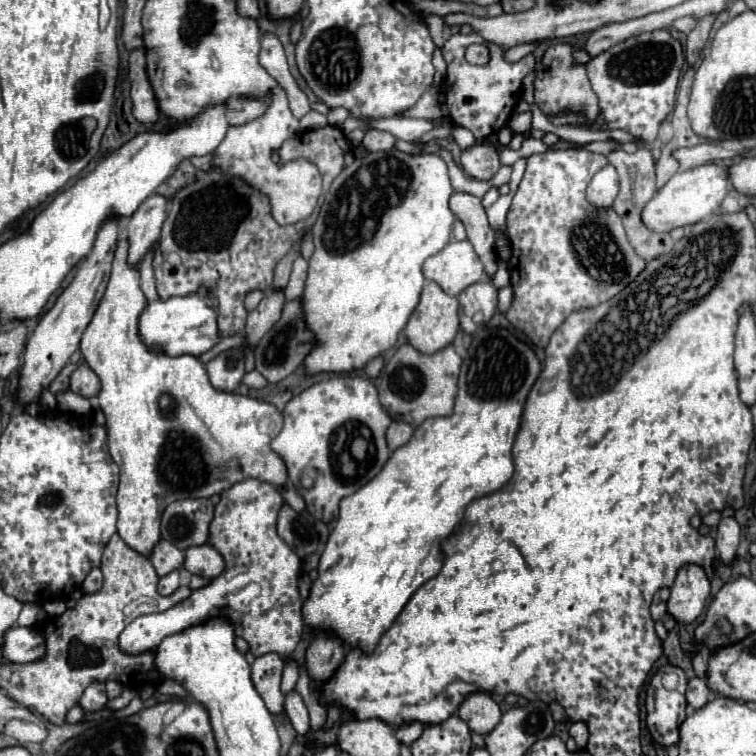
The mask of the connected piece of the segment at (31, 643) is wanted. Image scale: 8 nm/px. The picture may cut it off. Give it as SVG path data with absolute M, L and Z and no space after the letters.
M15 626L3 634L1 656L7 662L35 662L37 658L41 658L41 650L45 650L45 642L31 628Z

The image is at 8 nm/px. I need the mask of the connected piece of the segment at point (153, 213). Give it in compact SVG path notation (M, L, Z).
M153 194L137 208L137 212L131 214L127 224L127 242L129 242L127 262L131 266L135 266L145 256L145 252L157 242L161 226L165 222L165 206L167 198Z

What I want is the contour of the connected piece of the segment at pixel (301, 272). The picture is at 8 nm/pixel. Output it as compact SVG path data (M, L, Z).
M297 258L293 262L293 270L291 270L291 278L289 278L289 284L285 288L285 298L287 300L295 300L295 298L301 298L303 294L303 288L305 288L305 280L307 280L307 260L305 258Z

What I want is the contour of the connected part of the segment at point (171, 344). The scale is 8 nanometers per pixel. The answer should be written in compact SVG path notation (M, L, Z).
M199 288L193 296L173 296L169 300L151 302L143 314L139 316L139 338L141 342L153 350L163 352L167 356L201 356L211 350L221 338L217 334L217 312L205 304L205 288Z

